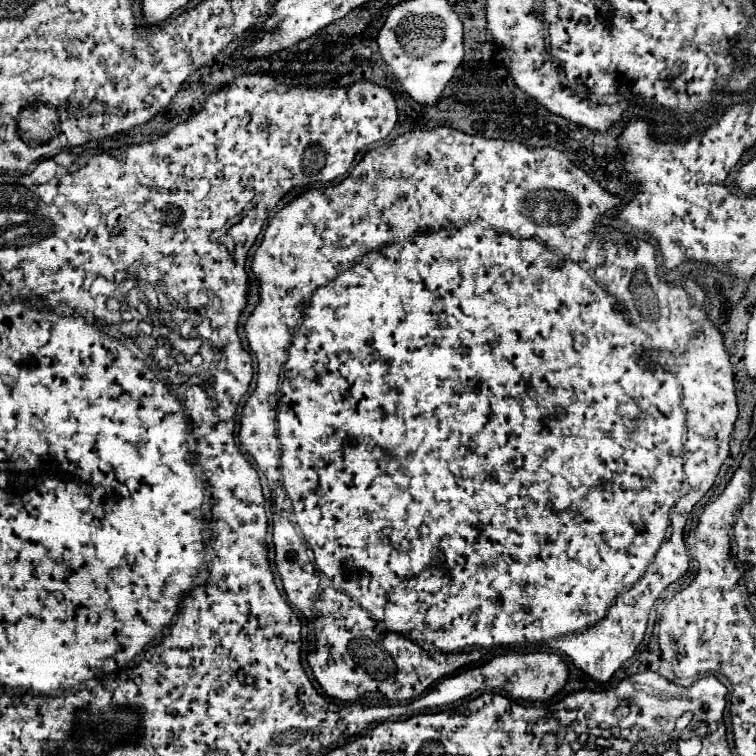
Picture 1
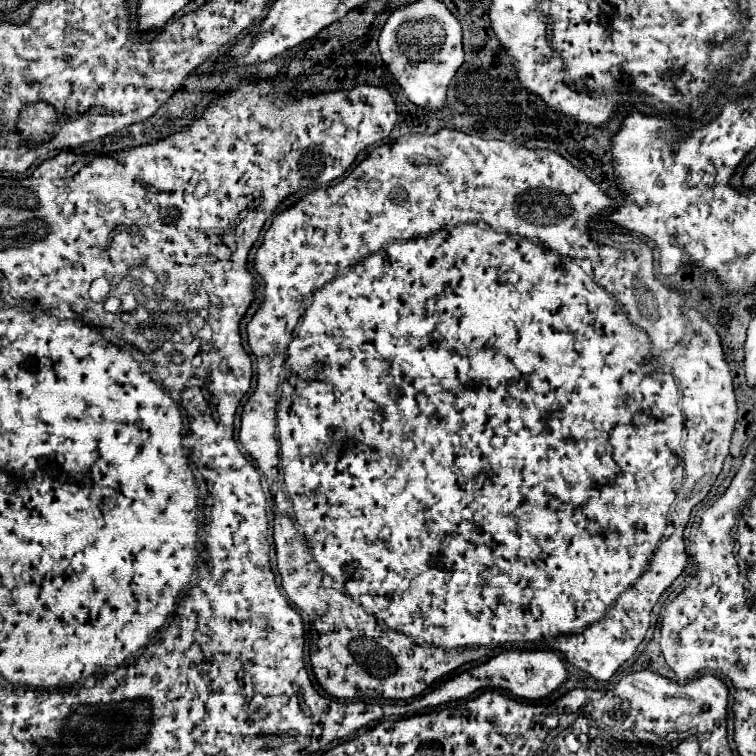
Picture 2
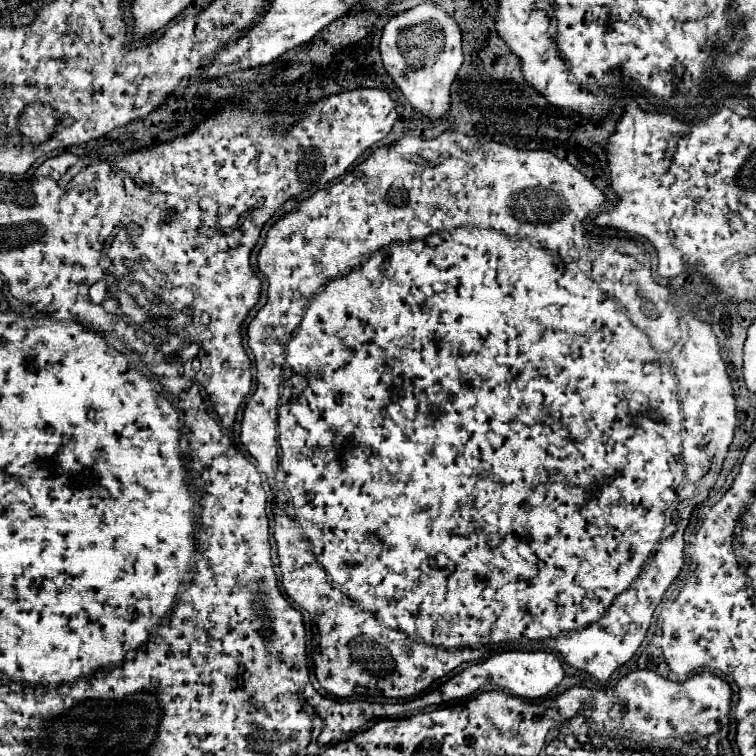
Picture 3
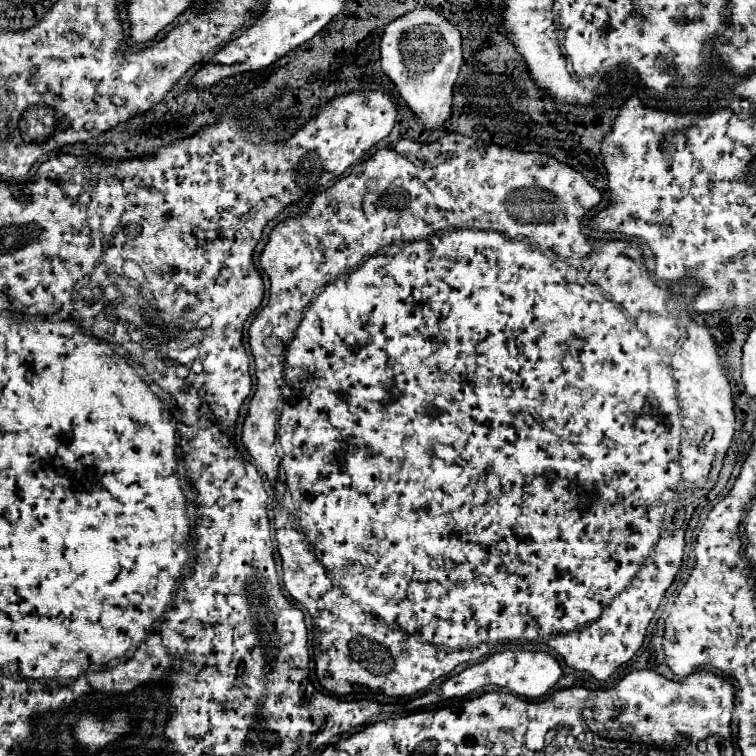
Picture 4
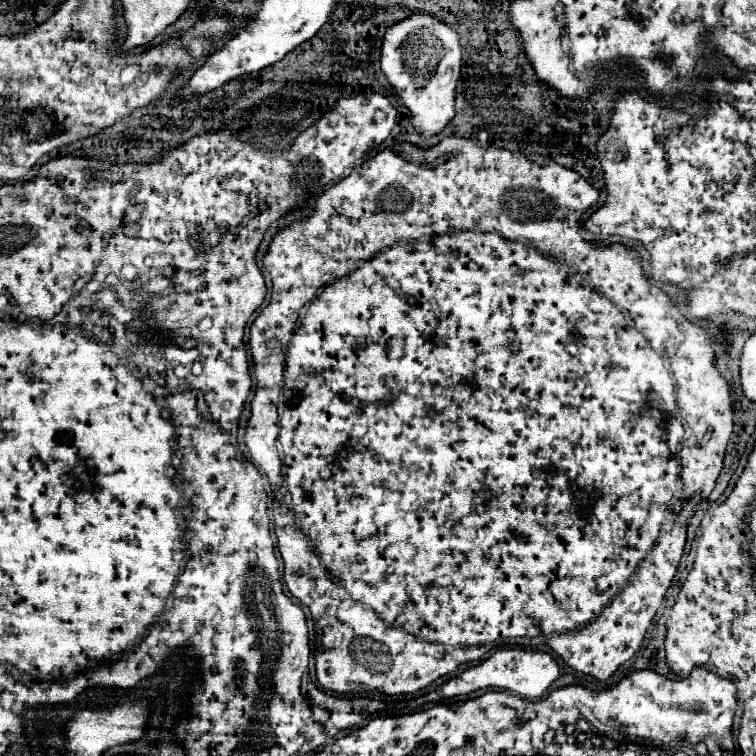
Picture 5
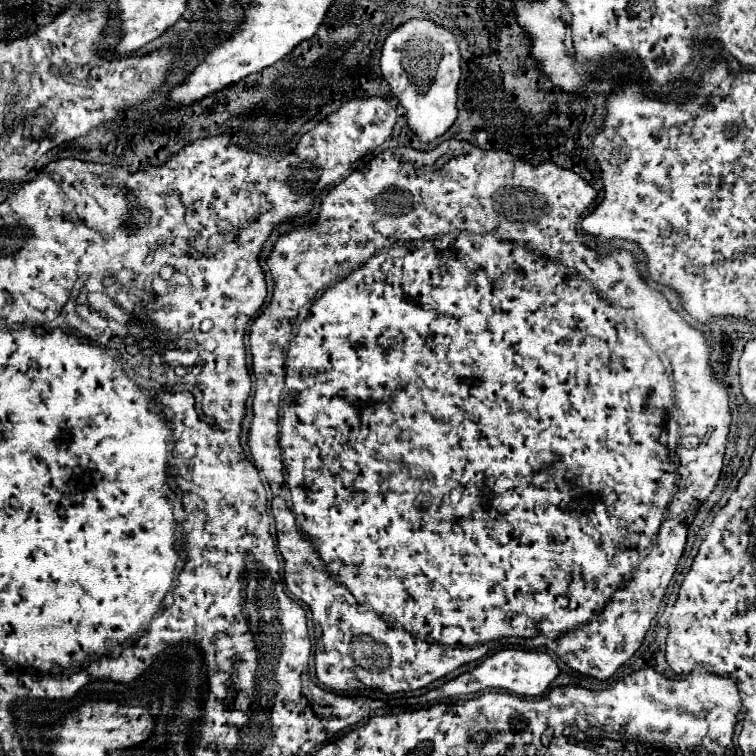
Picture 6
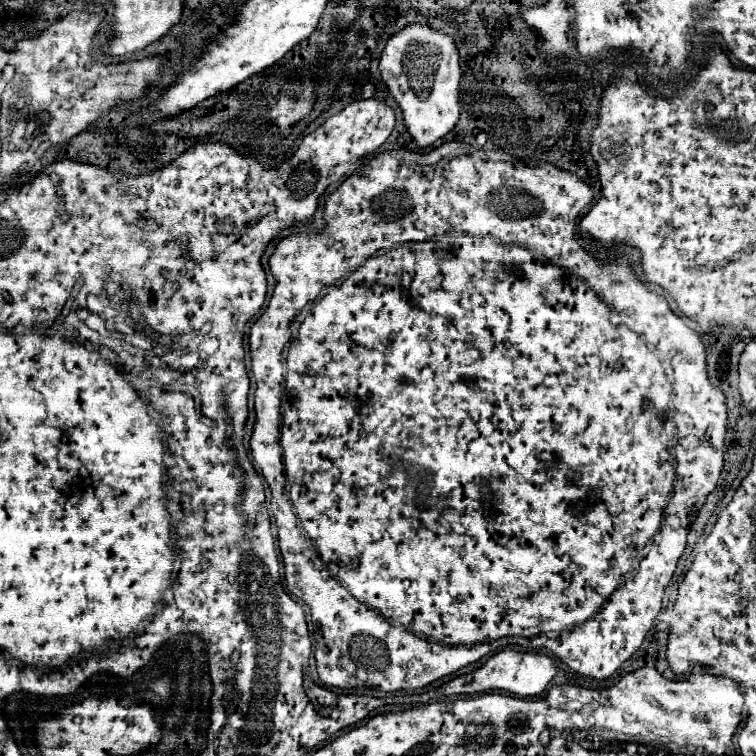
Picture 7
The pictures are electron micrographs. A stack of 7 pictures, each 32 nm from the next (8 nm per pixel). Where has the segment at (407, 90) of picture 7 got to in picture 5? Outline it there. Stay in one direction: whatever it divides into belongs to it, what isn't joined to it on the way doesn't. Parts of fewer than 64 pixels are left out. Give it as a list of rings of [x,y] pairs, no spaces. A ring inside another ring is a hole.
[[[428,12],[410,14],[392,24],[382,40],[382,72],[410,110],[412,124],[424,136],[434,136],[454,118],[454,88],[462,66],[460,36]]]

